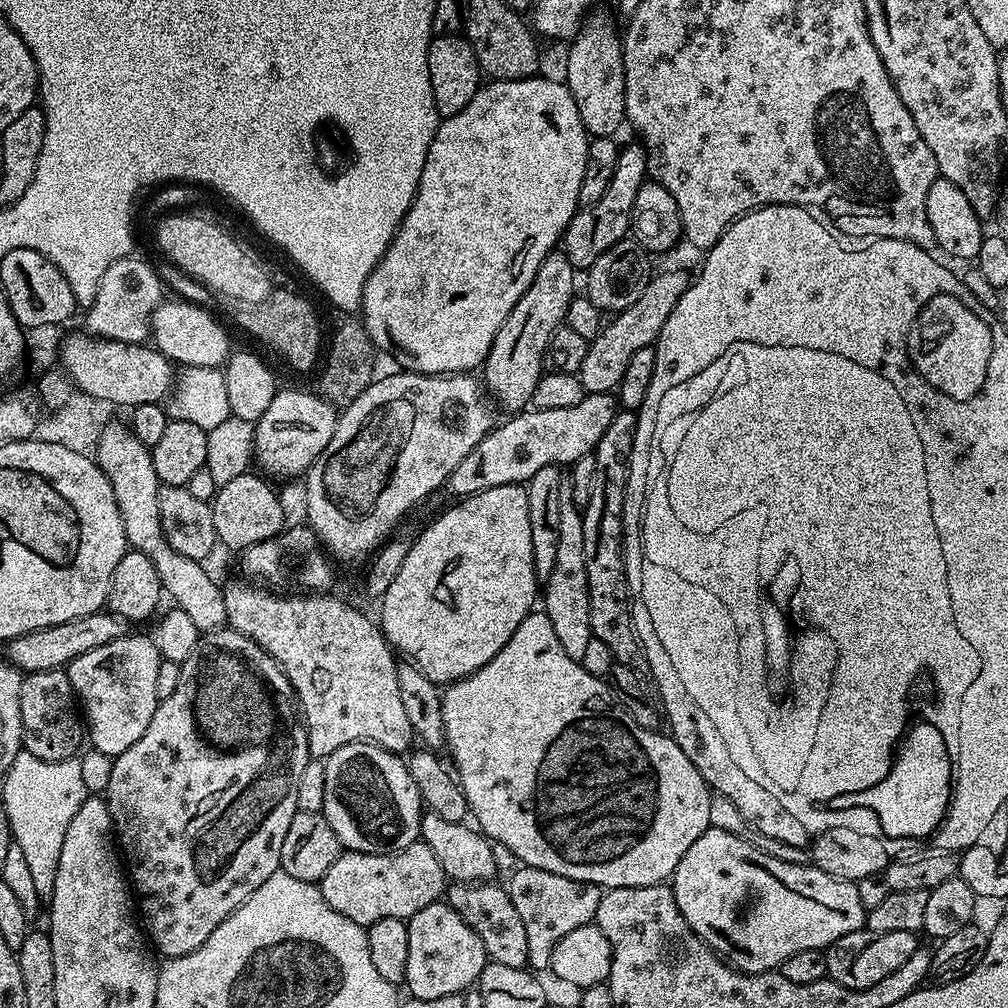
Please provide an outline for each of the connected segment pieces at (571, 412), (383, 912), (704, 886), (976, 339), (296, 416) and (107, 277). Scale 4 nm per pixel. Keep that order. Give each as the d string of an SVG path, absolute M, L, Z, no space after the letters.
M587 393L574 406L566 406L566 410L542 410L532 408L521 410L507 417L504 425L493 427L487 432L454 466L446 485L446 492L456 496L452 498L467 498L475 496L477 492L485 492L494 486L507 484L524 484L542 466L571 466L578 458L593 455L598 446L598 438L606 434L606 426L616 417L618 400L609 393Z
M422 842L406 846L397 852L374 854L341 851L340 856L318 881L322 898L338 914L365 926L378 918L398 918L407 922L418 910L437 903L445 895L446 877L434 850Z
M711 826L682 854L670 877L670 887L690 930L738 972L771 972L779 969L790 954L798 954L798 950L827 949L838 938L859 932L866 924L866 913L853 881L834 878L812 864L770 858L770 854L754 850L750 842Z
M940 296L920 316L912 340L917 341L914 353L919 367L928 376L950 376L950 390L943 390L948 398L966 398L978 386L988 384L992 372L992 350L996 350L996 322L999 317L986 318L975 307L958 302L956 296Z
M281 387L274 394L273 401L270 402L266 412L254 424L256 429L255 463L261 464L265 468L263 471L269 477L303 477L330 442L336 429L337 415L334 404L316 395L315 391L299 392L296 388Z
M129 254L114 262L106 274L100 276L98 294L92 301L88 312L87 331L102 340L117 340L142 344L149 339L152 330L152 312L160 303L160 276L144 260L135 260Z

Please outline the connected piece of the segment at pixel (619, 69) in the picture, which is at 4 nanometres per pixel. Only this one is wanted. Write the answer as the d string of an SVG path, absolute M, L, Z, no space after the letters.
M589 15L584 23L580 25L579 32L572 37L568 48L568 61L564 64L563 79L568 85L570 94L578 106L578 114L584 123L584 129L588 131L589 137L597 136L615 137L620 127L625 127L626 117L624 115L624 45L621 33L616 32L612 20L608 16Z

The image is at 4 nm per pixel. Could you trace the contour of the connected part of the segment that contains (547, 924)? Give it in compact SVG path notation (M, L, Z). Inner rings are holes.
M520 866L517 869L517 872L506 881L506 887L510 894L510 902L514 902L514 910L518 910L518 914L522 918L522 926L526 930L528 968L532 970L547 969L556 943L562 938L566 938L566 934L570 934L570 930L578 930L578 926L586 926L595 921L602 890L596 884L566 878L562 874L554 874L550 870L538 870L527 866Z

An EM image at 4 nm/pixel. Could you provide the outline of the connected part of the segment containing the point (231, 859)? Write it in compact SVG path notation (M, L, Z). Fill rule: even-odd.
M230 627L218 628L214 632L205 632L194 646L194 650L180 665L178 686L170 698L159 701L154 710L154 718L150 718L150 726L146 726L146 734L130 746L120 756L111 761L112 769L108 772L108 789L102 792L108 801L110 818L114 835L127 861L126 872L138 901L138 912L142 917L142 928L150 941L151 947L161 957L185 956L210 938L218 926L232 911L246 902L270 874L280 871L280 851L282 841L286 839L286 830L290 830L290 822L298 810L298 782L302 779L302 770L306 770L308 755L308 735L304 718L300 715L300 703L296 701L296 691L286 678L282 666L269 652L262 650L246 634L236 632Z

